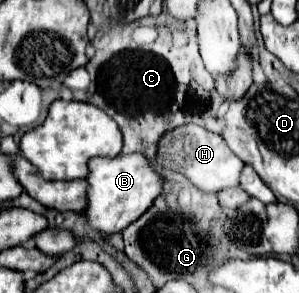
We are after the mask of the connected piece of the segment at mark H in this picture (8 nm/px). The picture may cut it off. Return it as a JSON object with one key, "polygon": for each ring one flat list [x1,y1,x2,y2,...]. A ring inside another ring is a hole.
{"polygon":[[183,125,179,129,169,131,159,141,157,163,161,167,183,173,201,191,221,191,227,187,237,187,241,169,245,167,245,163,229,149,229,145,225,143,225,139,221,135,211,133,199,125]]}

